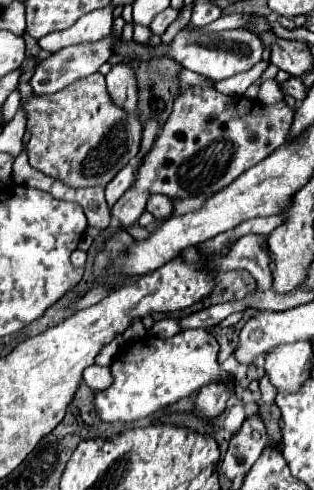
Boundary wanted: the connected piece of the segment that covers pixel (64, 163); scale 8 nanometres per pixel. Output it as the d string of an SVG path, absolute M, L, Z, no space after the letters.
M93 73L53 95L35 95L31 91L29 81L19 83L17 91L21 95L21 109L27 115L27 131L31 133L31 141L27 143L27 155L31 167L35 167L37 171L55 177L69 187L107 185L137 155L143 127L137 115L127 115L111 103L109 93L105 89L105 75Z

